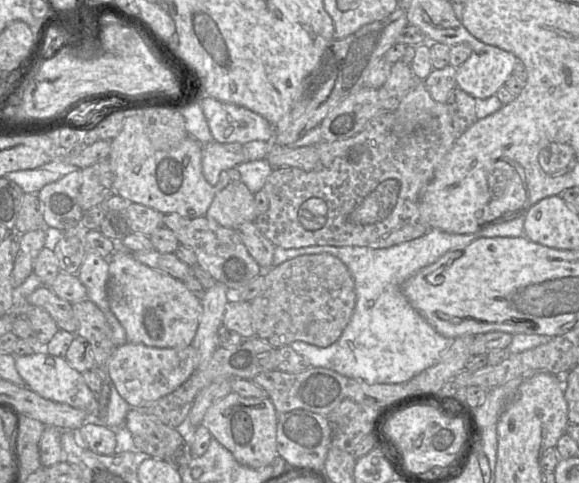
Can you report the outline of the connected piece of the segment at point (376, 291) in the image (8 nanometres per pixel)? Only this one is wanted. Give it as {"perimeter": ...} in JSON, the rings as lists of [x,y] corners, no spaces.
{"perimeter":[[[521,215],[471,234],[455,234],[431,229],[418,238],[387,248],[315,245],[284,249],[277,246],[274,251],[273,266],[300,255],[329,253],[347,266],[355,282],[354,312],[340,338],[328,347],[317,347],[303,341],[294,341],[290,344],[292,349],[303,356],[311,367],[327,368],[350,378],[364,380],[369,384],[395,384],[409,381],[438,361],[453,339],[439,334],[412,307],[402,292],[402,284],[447,252],[461,250],[478,238],[524,235],[524,219],[525,216]]]}

